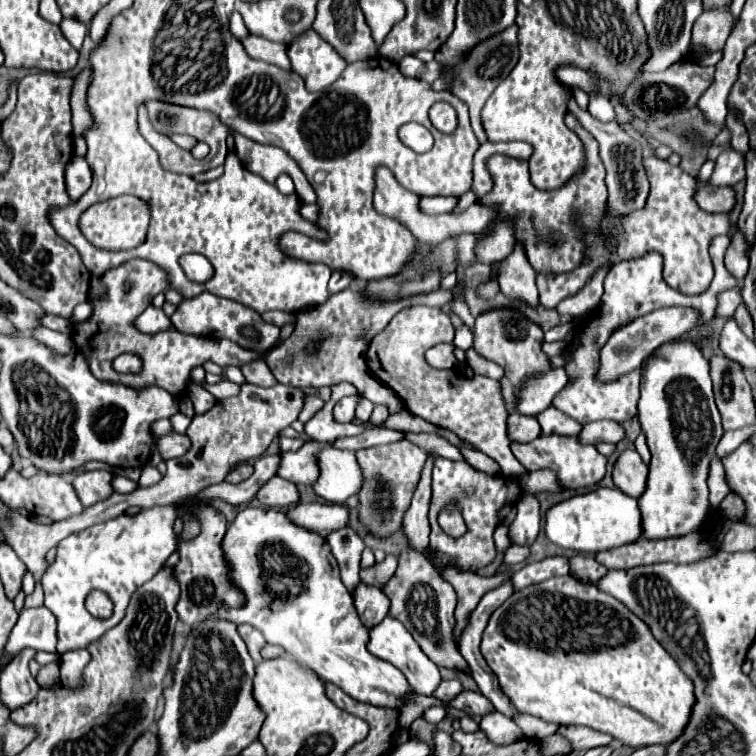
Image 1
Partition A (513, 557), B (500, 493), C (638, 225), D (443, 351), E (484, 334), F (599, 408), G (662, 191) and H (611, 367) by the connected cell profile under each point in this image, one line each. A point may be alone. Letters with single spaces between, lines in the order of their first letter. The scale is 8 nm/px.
A
B
C G
D
E
F
H

